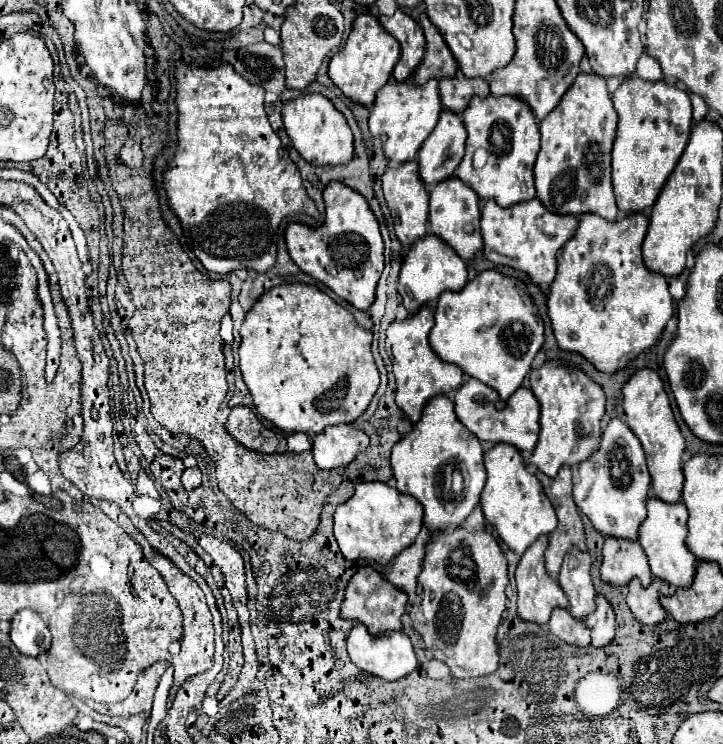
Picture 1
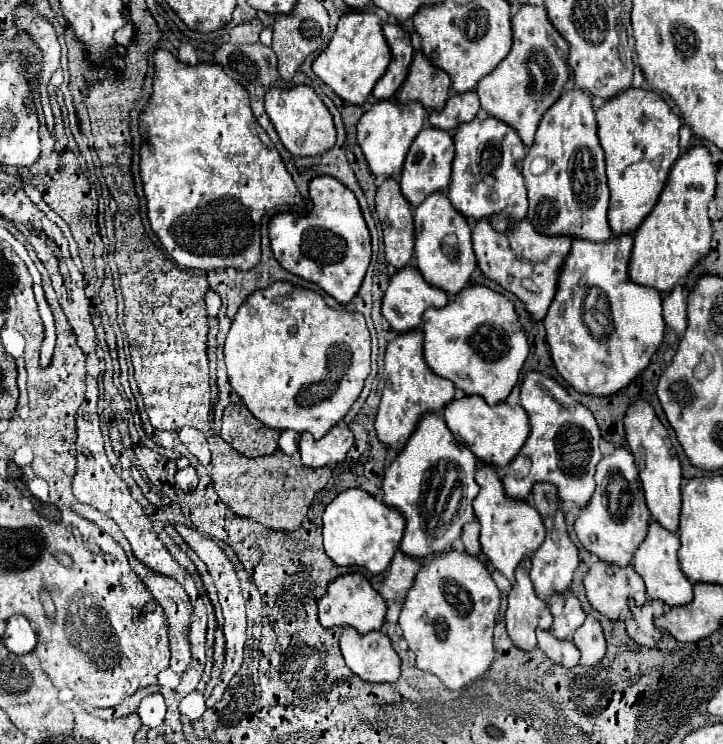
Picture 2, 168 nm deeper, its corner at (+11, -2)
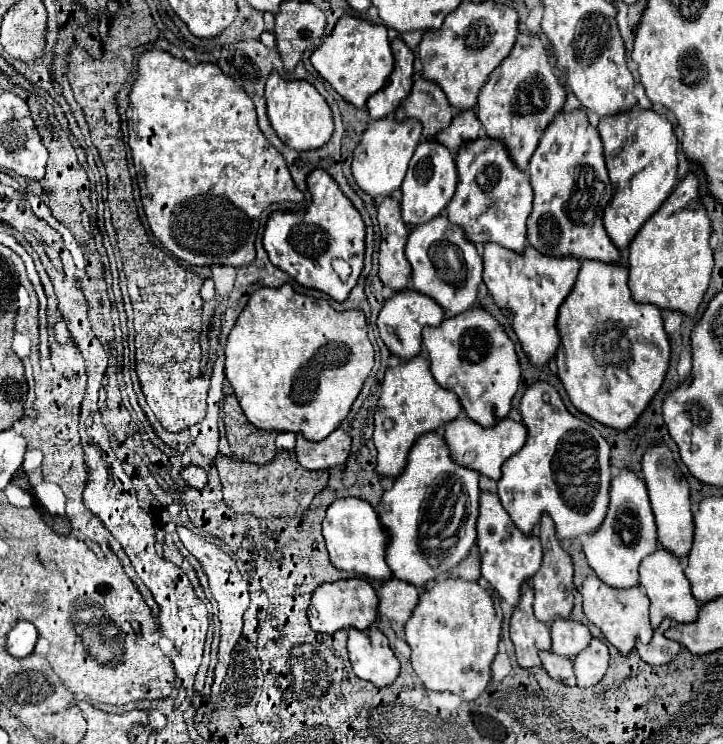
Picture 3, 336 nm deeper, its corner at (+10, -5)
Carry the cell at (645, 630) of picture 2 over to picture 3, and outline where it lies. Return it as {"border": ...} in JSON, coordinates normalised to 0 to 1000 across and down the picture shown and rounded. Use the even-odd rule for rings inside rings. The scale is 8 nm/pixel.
{"border":[[[918,835],[907,848],[905,856],[896,867],[880,867],[882,880],[888,883],[888,888],[899,891],[899,894],[924,894],[943,872],[943,867],[927,862],[918,856],[918,848],[927,845],[927,835]]]}

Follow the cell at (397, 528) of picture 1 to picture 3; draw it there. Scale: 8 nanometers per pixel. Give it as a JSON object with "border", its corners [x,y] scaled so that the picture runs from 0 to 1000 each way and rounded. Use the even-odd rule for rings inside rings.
{"border":[[[492,668],[465,671],[451,687],[451,698],[445,703],[445,716],[451,724],[456,754],[465,765],[492,770],[506,778],[520,778],[520,781],[542,778],[542,767],[531,751],[534,714],[528,711],[523,692],[512,681],[509,673],[501,673]]]}

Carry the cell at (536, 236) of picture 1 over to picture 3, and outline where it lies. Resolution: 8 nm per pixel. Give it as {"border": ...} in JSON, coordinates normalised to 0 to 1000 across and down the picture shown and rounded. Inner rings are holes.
{"border":[[[669,329],[669,380],[683,407],[700,418],[708,429],[708,442],[730,477],[736,491],[755,491],[766,483],[775,466],[775,448],[769,442],[772,415],[791,391],[802,351],[772,351],[769,345],[750,345],[739,335],[728,332],[725,343],[714,343],[692,329]]]}

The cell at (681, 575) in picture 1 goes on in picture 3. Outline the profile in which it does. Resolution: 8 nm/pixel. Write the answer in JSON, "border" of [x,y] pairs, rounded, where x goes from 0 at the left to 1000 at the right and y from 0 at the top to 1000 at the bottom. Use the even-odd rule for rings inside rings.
{"border":[[[910,735],[910,743],[891,749],[885,759],[885,786],[891,789],[896,805],[899,805],[899,835],[907,845],[921,829],[935,837],[957,837],[965,832],[968,813],[960,808],[960,800],[954,797],[954,784],[946,773],[943,757],[929,743],[921,743],[921,738]]]}

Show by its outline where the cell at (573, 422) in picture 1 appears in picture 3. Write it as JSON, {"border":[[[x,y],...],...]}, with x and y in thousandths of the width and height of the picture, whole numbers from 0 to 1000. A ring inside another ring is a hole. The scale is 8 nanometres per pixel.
{"border":[[[739,515],[736,520],[730,520],[730,526],[719,539],[719,558],[730,577],[730,590],[725,601],[716,609],[711,609],[705,620],[694,625],[694,644],[689,647],[689,668],[697,684],[703,687],[708,703],[722,716],[733,719],[741,703],[747,700],[747,695],[755,690],[769,703],[769,722],[775,730],[783,724],[799,724],[805,719],[824,716],[838,695],[844,676],[844,665],[841,665],[846,647],[844,598],[835,593],[827,577],[786,555],[772,526],[758,515]]]}

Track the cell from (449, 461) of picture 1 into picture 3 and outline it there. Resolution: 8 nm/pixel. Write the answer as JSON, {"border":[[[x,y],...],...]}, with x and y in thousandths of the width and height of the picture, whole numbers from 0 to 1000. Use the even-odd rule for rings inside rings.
{"border":[[[606,582],[584,585],[567,612],[564,625],[545,655],[528,668],[528,687],[523,698],[537,716],[534,754],[548,778],[586,789],[609,773],[625,770],[639,751],[647,749],[658,733],[661,698],[661,636],[639,630],[622,620],[617,593]],[[595,681],[600,687],[595,687]],[[622,698],[622,706],[617,700]]]}

